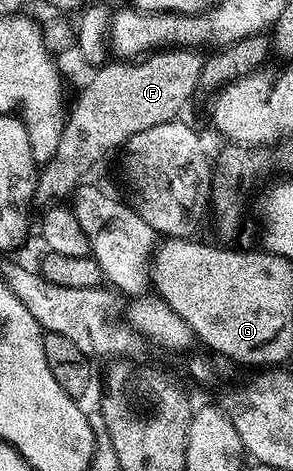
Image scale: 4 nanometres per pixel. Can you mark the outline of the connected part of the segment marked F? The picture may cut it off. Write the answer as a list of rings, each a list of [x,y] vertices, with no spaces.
[[[173,47],[131,63],[116,64],[120,65],[99,66],[77,95],[76,102],[73,105],[71,102],[64,119],[62,139],[58,139],[56,157],[43,162],[39,170],[37,202],[56,203],[64,196],[67,198],[107,153],[115,154],[130,138],[138,135],[138,131],[150,131],[150,127],[158,127],[158,123],[177,120],[192,92],[197,92],[204,57],[190,49]]]

